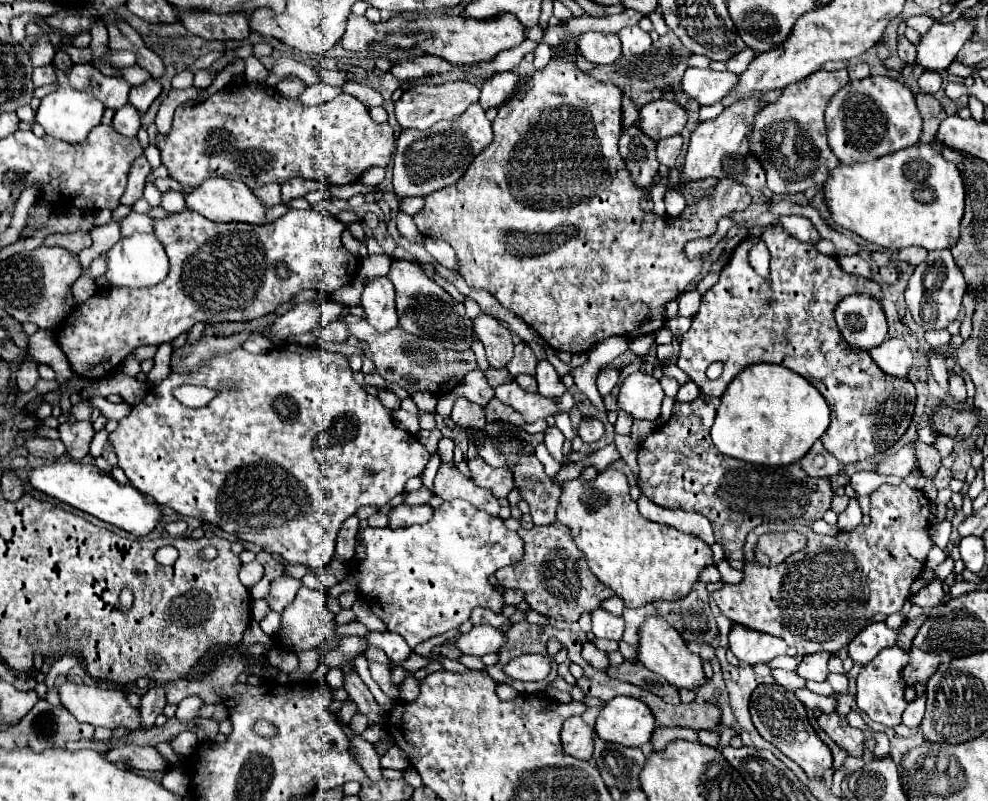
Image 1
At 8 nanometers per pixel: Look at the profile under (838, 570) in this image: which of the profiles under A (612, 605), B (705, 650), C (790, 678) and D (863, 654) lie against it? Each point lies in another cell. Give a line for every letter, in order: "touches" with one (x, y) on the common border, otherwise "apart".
A: apart
B: apart
C: apart
D: touches (853, 639)

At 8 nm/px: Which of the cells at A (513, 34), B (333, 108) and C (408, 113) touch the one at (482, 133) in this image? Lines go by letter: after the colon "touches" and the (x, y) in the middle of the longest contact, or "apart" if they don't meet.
A: apart
B: touches (395, 149)
C: touches (438, 121)

